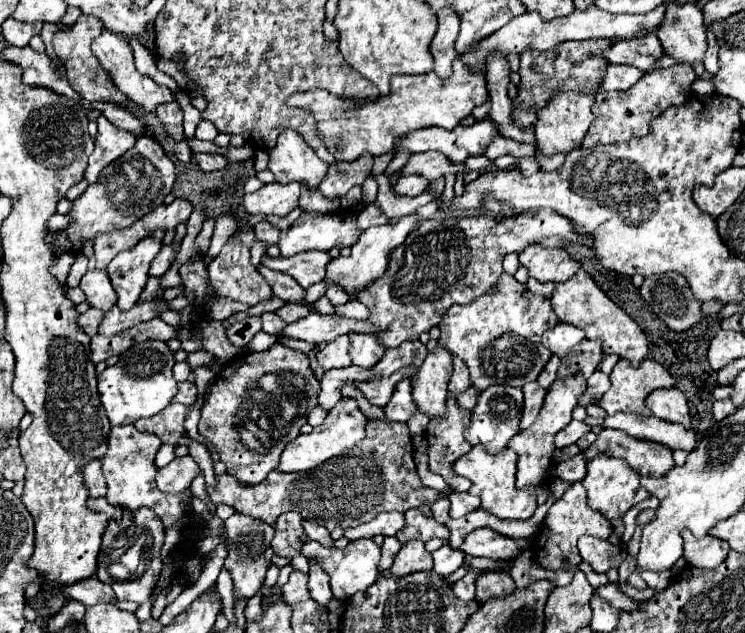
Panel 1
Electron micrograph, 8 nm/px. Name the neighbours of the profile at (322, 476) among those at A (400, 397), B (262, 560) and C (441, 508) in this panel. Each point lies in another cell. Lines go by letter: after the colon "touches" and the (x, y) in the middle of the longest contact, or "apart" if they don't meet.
A: touches (395, 421)
B: touches (255, 517)
C: touches (433, 503)

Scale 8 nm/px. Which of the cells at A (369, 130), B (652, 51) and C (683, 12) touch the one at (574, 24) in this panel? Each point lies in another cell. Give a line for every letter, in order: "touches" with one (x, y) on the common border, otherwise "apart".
A: touches (469, 65)
B: touches (640, 36)
C: touches (664, 17)

